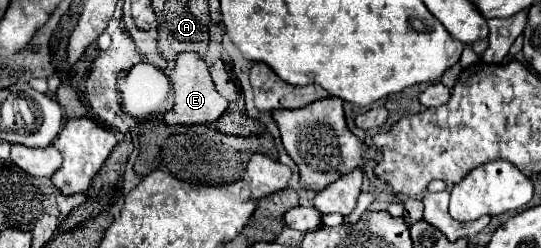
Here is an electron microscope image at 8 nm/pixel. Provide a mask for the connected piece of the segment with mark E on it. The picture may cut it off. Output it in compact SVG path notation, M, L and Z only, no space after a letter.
M183 53L183 55L177 55L175 59L175 67L169 75L171 83L173 83L173 107L163 115L165 123L169 125L199 125L199 123L213 123L217 121L223 111L227 109L229 101L223 99L215 85L213 85L213 79L209 75L209 69L205 65L205 61L195 55L195 53Z

